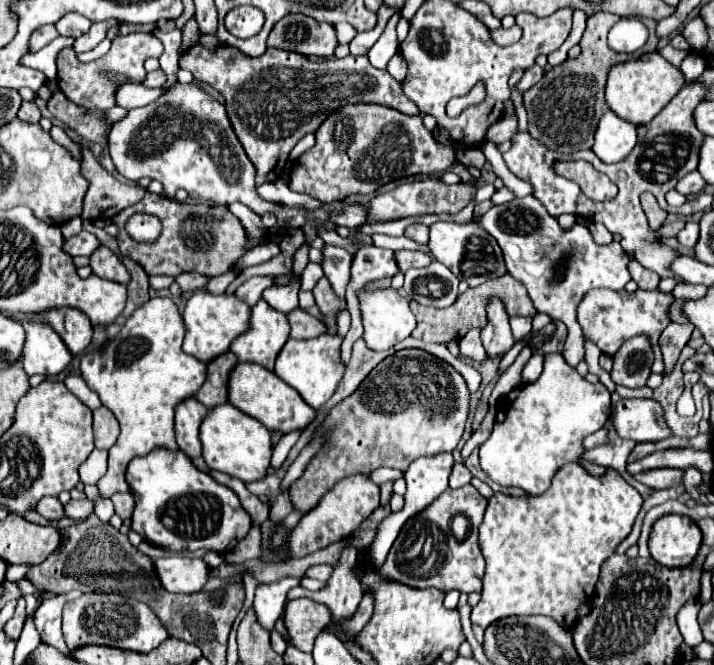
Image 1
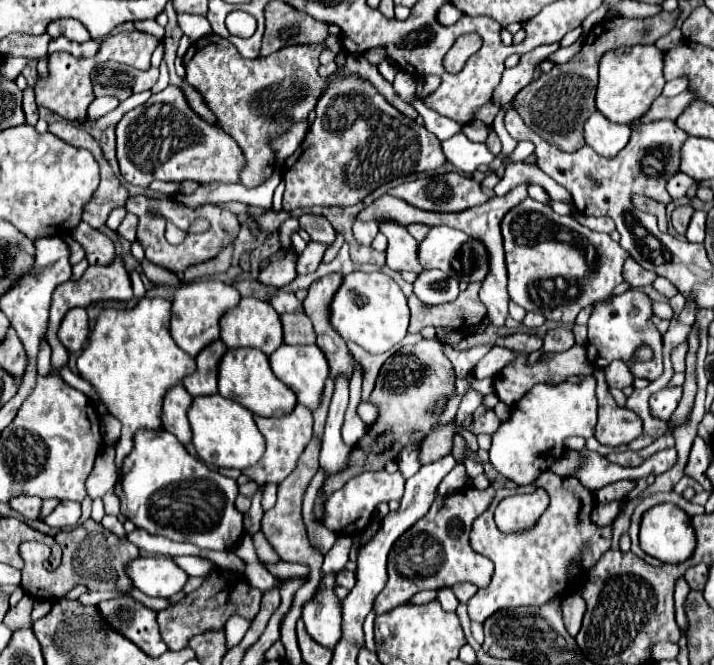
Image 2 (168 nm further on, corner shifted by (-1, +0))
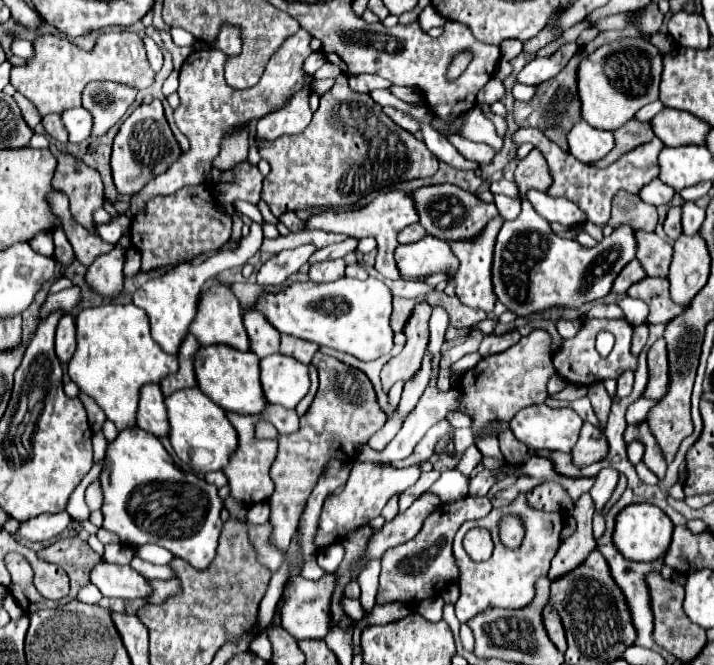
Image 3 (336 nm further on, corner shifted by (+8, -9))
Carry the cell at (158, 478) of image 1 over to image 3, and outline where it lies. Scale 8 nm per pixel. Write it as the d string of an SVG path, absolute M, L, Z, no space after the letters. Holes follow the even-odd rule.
M138 426L120 430L118 436L112 442L108 442L104 466L108 468L110 476L102 484L102 494L104 494L102 528L118 534L120 542L130 548L138 548L144 544L158 544L158 546L170 550L174 556L186 560L196 570L206 570L212 564L212 560L216 556L218 536L222 530L220 510L224 508L222 500L218 498L216 486L208 484L204 478L200 478L192 472L184 474L182 470L178 470L174 466L170 454L160 444L160 440L150 432L142 432Z

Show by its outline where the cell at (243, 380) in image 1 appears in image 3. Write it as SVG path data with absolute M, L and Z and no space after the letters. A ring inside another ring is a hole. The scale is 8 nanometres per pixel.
M200 346L194 356L194 372L198 388L220 408L238 414L258 414L266 406L264 392L260 388L260 368L258 356L252 352L240 352L232 346Z

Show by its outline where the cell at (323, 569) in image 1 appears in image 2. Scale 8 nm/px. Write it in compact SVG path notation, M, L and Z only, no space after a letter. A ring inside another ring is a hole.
M343 569L343 571L339 571L335 577L337 577L337 585L341 585L341 587L345 587L345 589L353 589L353 585L355 585L355 573L353 573L353 571Z

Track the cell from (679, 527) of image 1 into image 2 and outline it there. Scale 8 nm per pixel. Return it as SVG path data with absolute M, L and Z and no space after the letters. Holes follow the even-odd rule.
M671 503L655 505L643 515L639 539L641 539L643 551L649 553L651 557L657 557L661 563L685 561L695 549L695 529L691 525L691 517L683 509Z

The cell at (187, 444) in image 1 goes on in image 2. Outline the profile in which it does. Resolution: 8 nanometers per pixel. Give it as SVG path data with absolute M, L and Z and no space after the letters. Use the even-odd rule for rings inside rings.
M175 385L173 389L167 391L165 401L163 401L163 427L173 433L183 445L191 443L191 429L189 429L189 419L187 411L193 403L193 397L183 389L183 385Z

